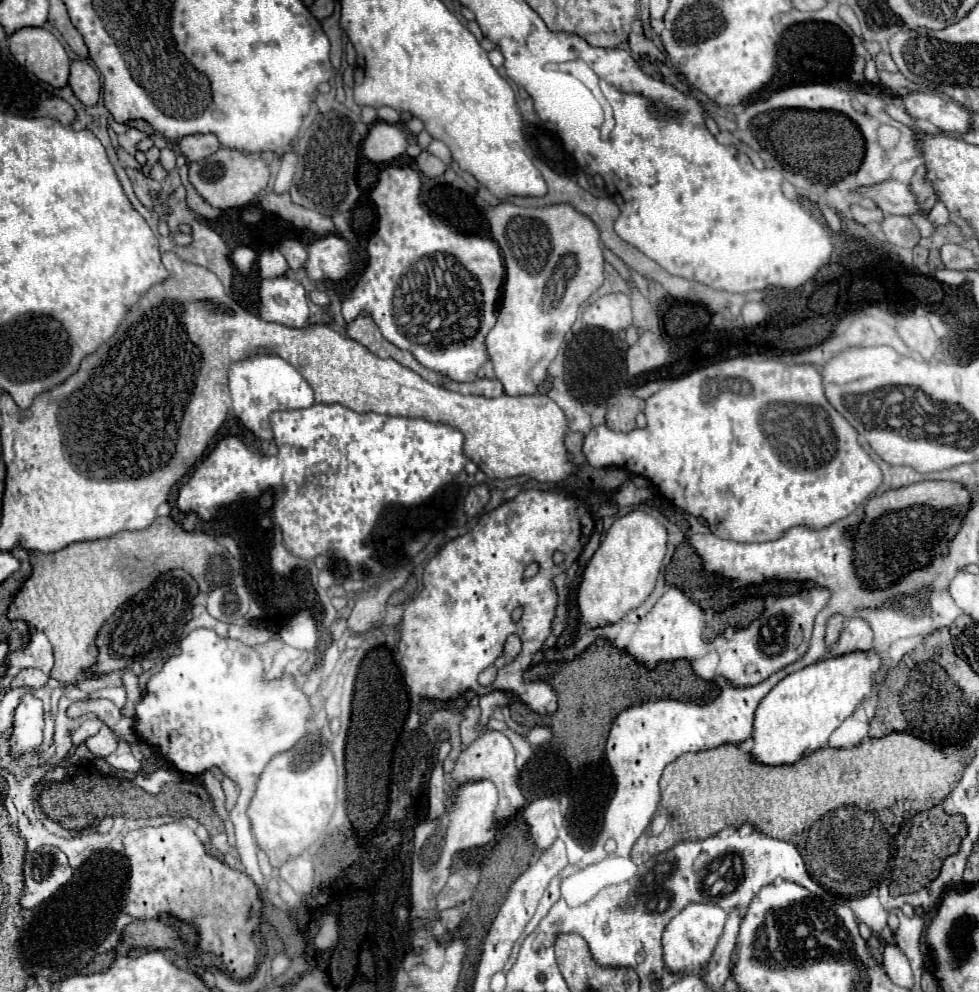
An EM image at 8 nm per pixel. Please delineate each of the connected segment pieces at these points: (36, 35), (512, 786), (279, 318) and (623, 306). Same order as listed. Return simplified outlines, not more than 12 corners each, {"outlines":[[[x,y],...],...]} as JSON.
{"outlines":[[[44,27],[14,31],[14,59],[52,87],[68,83],[68,53]],[[498,731],[480,735],[458,757],[450,787],[492,779],[496,819],[524,805],[514,749]],[[282,275],[260,285],[260,317],[308,327],[304,287]],[[598,297],[582,319],[618,333],[632,323],[630,297]]]}

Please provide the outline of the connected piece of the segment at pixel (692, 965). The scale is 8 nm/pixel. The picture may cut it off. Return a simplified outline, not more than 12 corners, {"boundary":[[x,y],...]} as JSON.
{"boundary":[[690,903],[664,929],[666,969],[702,969],[726,911]]}

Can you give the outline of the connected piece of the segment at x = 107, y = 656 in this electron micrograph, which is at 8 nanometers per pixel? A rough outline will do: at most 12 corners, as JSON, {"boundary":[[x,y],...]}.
{"boundary":[[164,573],[96,637],[86,679],[156,659],[184,635],[198,583]]}

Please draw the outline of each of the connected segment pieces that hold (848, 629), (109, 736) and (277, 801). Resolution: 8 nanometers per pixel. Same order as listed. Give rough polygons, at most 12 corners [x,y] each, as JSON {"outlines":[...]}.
{"outlines":[[[848,619],[834,653],[872,649],[870,625]],[[104,725],[86,741],[96,757],[108,757],[116,751],[112,730]],[[320,735],[262,771],[248,809],[274,867],[302,855],[336,809]]]}

